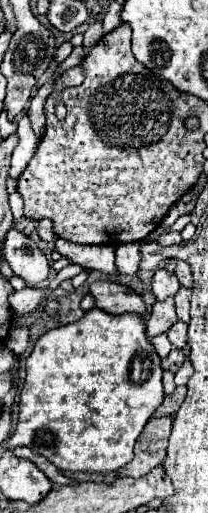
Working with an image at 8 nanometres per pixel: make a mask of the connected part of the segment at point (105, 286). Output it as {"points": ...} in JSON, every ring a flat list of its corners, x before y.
{"points":[[97,280,89,286,89,292,95,298,97,308,111,312,111,314,123,314,123,312,135,312,135,314,145,314,145,302,143,298,117,282,109,280]]}

